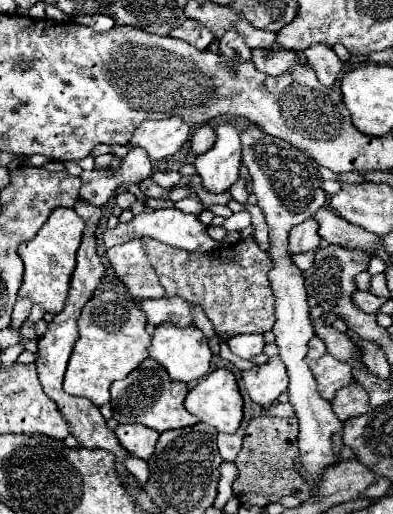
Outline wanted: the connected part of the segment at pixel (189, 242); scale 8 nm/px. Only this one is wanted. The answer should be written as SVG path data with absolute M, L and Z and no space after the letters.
M164 208L164 210L152 210L152 212L142 212L138 216L134 216L130 222L126 224L118 224L116 228L108 228L104 232L104 244L106 248L112 248L112 246L118 246L118 244L124 244L132 238L154 238L158 242L164 242L164 244L170 244L170 246L176 246L176 248L182 248L182 250L188 250L188 252L210 252L214 248L218 248L218 242L212 240L206 232L206 226L198 220L196 214L186 214L182 210L176 210L176 208Z

